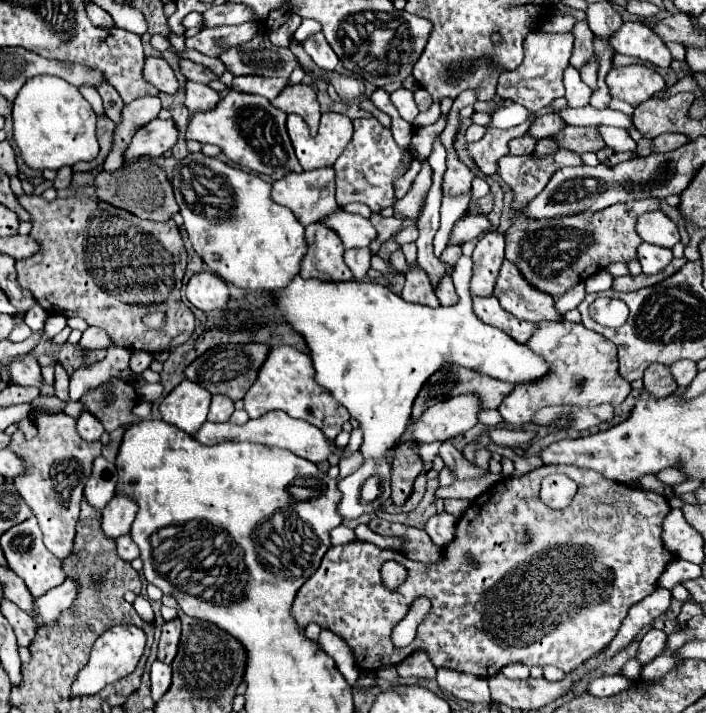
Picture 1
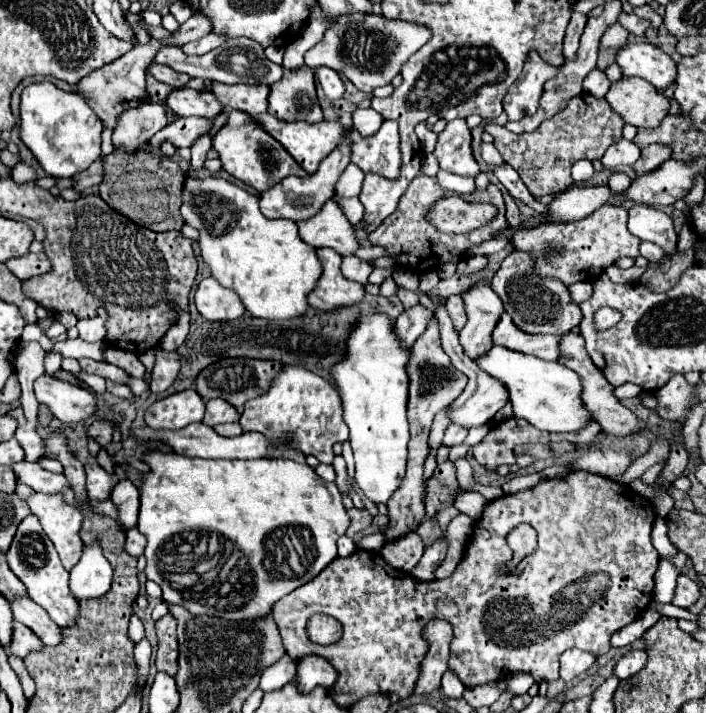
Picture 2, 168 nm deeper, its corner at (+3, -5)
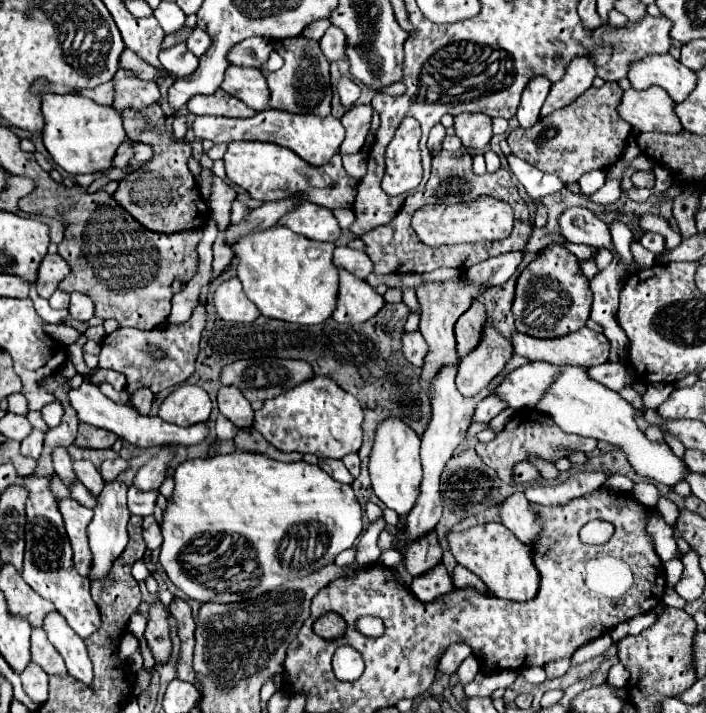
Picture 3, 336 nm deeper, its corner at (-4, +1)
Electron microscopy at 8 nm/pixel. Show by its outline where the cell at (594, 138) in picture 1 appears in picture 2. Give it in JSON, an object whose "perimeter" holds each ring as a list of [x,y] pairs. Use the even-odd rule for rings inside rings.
{"perimeter":[[[584,92],[580,96],[574,96],[560,114],[544,120],[540,128],[532,134],[514,134],[496,124],[488,124],[486,132],[494,136],[494,146],[498,148],[506,164],[510,164],[520,174],[530,194],[540,198],[570,188],[572,164],[582,158],[590,162],[600,160],[604,152],[622,138],[622,126],[624,120],[616,116],[616,112],[608,106],[604,98],[596,98]]]}

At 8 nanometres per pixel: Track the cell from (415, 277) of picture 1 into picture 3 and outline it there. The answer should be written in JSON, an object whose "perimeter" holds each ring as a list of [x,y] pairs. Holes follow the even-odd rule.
{"perimeter":[[[405,332],[401,336],[401,340],[403,340],[403,354],[405,354],[405,358],[413,366],[419,368],[423,364],[425,354],[427,354],[427,344],[425,344],[421,332]]]}

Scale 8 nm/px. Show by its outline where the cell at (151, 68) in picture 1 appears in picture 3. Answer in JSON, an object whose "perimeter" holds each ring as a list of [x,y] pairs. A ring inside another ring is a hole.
{"perimeter":[[[221,88],[211,96],[203,96],[203,94],[193,96],[187,102],[187,108],[189,108],[189,112],[193,112],[197,116],[213,114],[213,116],[229,116],[229,118],[247,118],[247,116],[255,114],[255,110],[247,108],[241,100],[223,92]]]}

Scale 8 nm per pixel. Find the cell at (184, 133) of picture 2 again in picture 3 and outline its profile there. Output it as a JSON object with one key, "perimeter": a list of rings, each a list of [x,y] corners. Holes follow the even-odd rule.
{"perimeter":[[[263,110],[251,118],[223,118],[223,116],[197,116],[191,124],[191,130],[197,140],[213,140],[213,142],[233,142],[233,140],[265,140],[281,144],[301,156],[305,162],[323,166],[337,154],[343,138],[345,128],[343,124],[333,118],[319,118],[313,114],[291,114],[283,110]]]}

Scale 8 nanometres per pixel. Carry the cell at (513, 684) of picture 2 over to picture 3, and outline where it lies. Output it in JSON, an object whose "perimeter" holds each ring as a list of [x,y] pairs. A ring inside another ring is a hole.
{"perimeter":[[[521,668],[521,676],[531,684],[541,684],[547,678],[543,668]]]}

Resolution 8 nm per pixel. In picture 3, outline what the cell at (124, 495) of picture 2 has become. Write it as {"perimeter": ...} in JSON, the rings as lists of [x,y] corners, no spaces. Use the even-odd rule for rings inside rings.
{"perimeter":[[[163,448],[159,452],[159,456],[151,458],[143,468],[139,468],[137,476],[135,476],[135,482],[133,486],[139,488],[139,490],[157,490],[165,478],[165,470],[167,470],[167,464],[169,460],[175,456],[173,448]]]}

